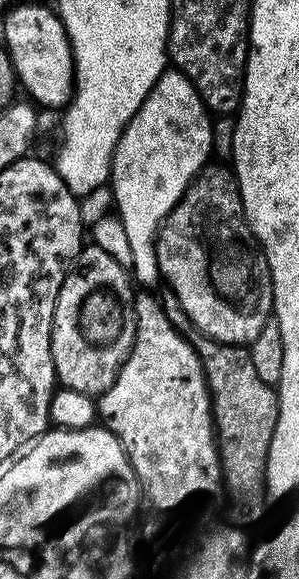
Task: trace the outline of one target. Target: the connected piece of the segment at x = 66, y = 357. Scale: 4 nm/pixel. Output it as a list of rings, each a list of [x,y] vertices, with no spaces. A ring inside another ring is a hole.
[[[87,244],[78,252],[76,265],[77,268],[67,273],[60,287],[50,328],[54,376],[61,388],[80,391],[84,395],[97,398],[104,391],[108,391],[108,387],[112,387],[122,362],[125,361],[130,348],[134,345],[134,332],[138,329],[134,311],[136,289],[132,284],[132,277],[127,266],[118,263],[112,255],[108,255],[107,251],[96,244]]]

